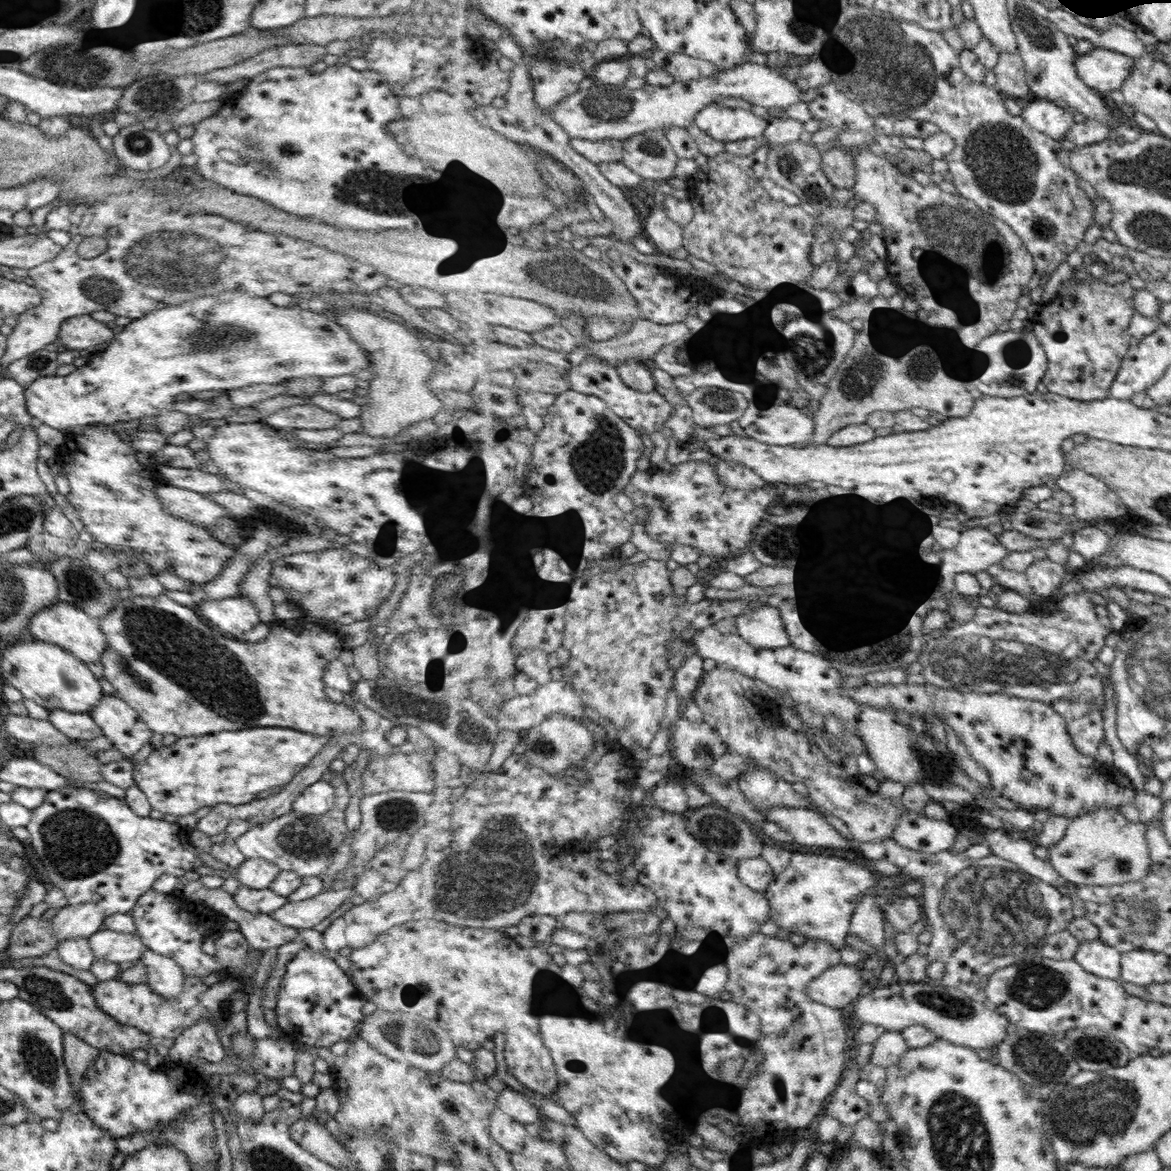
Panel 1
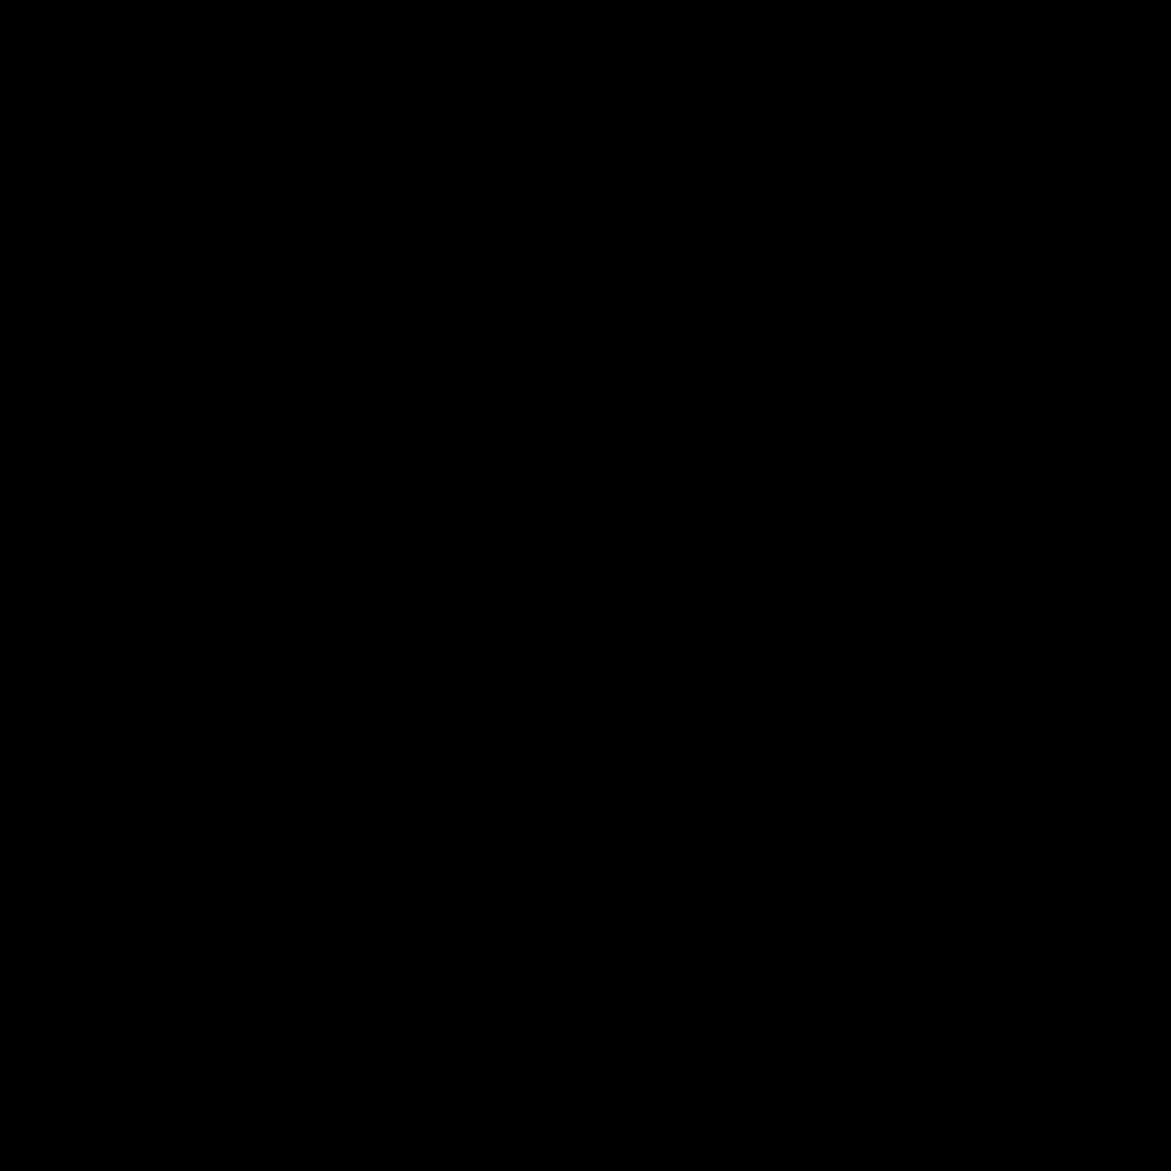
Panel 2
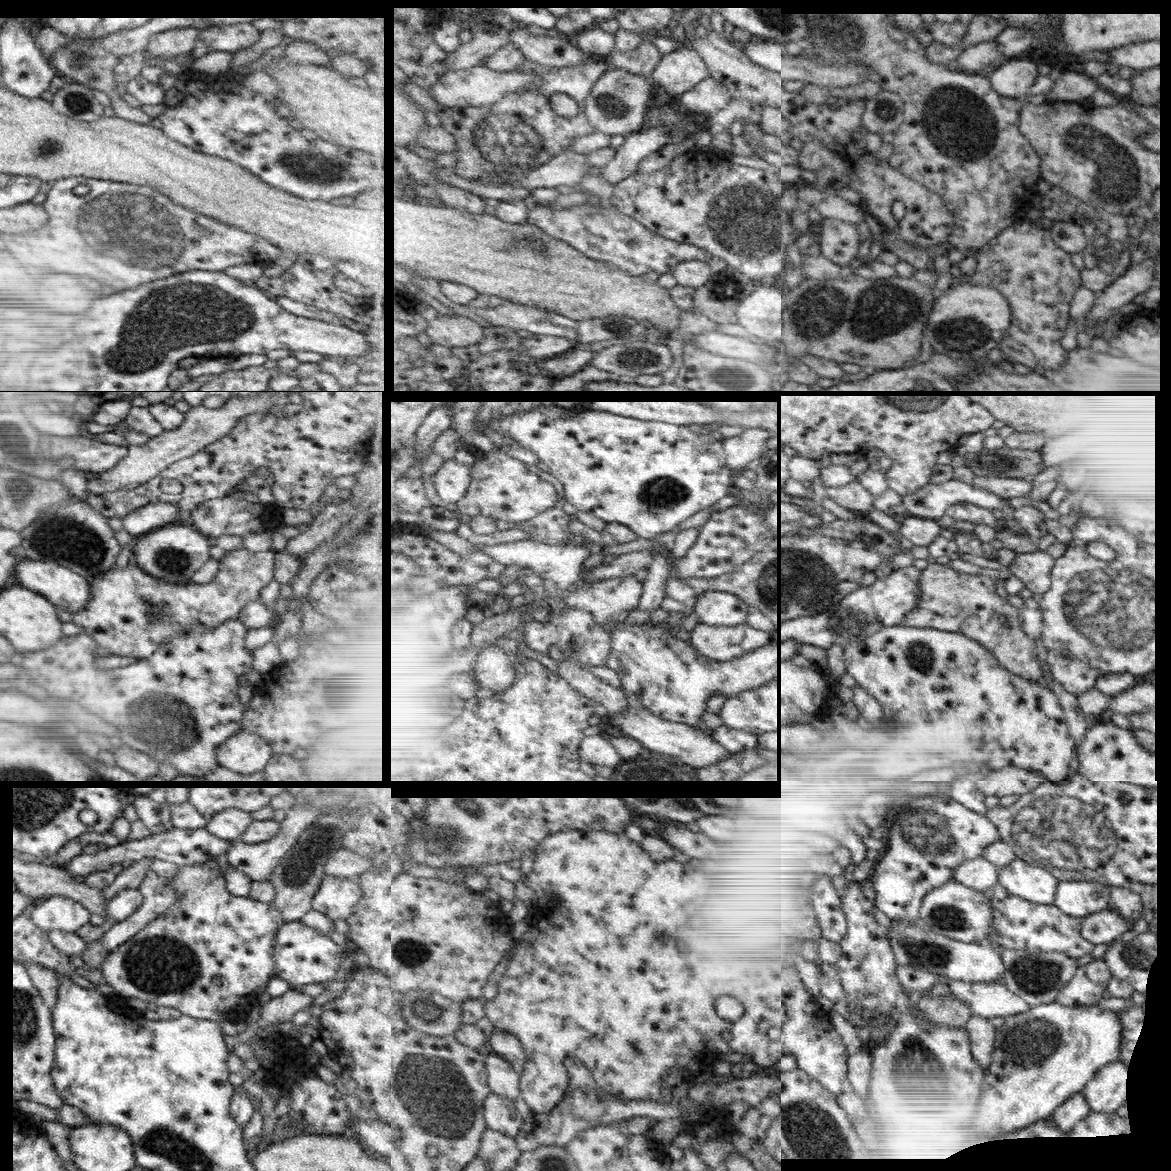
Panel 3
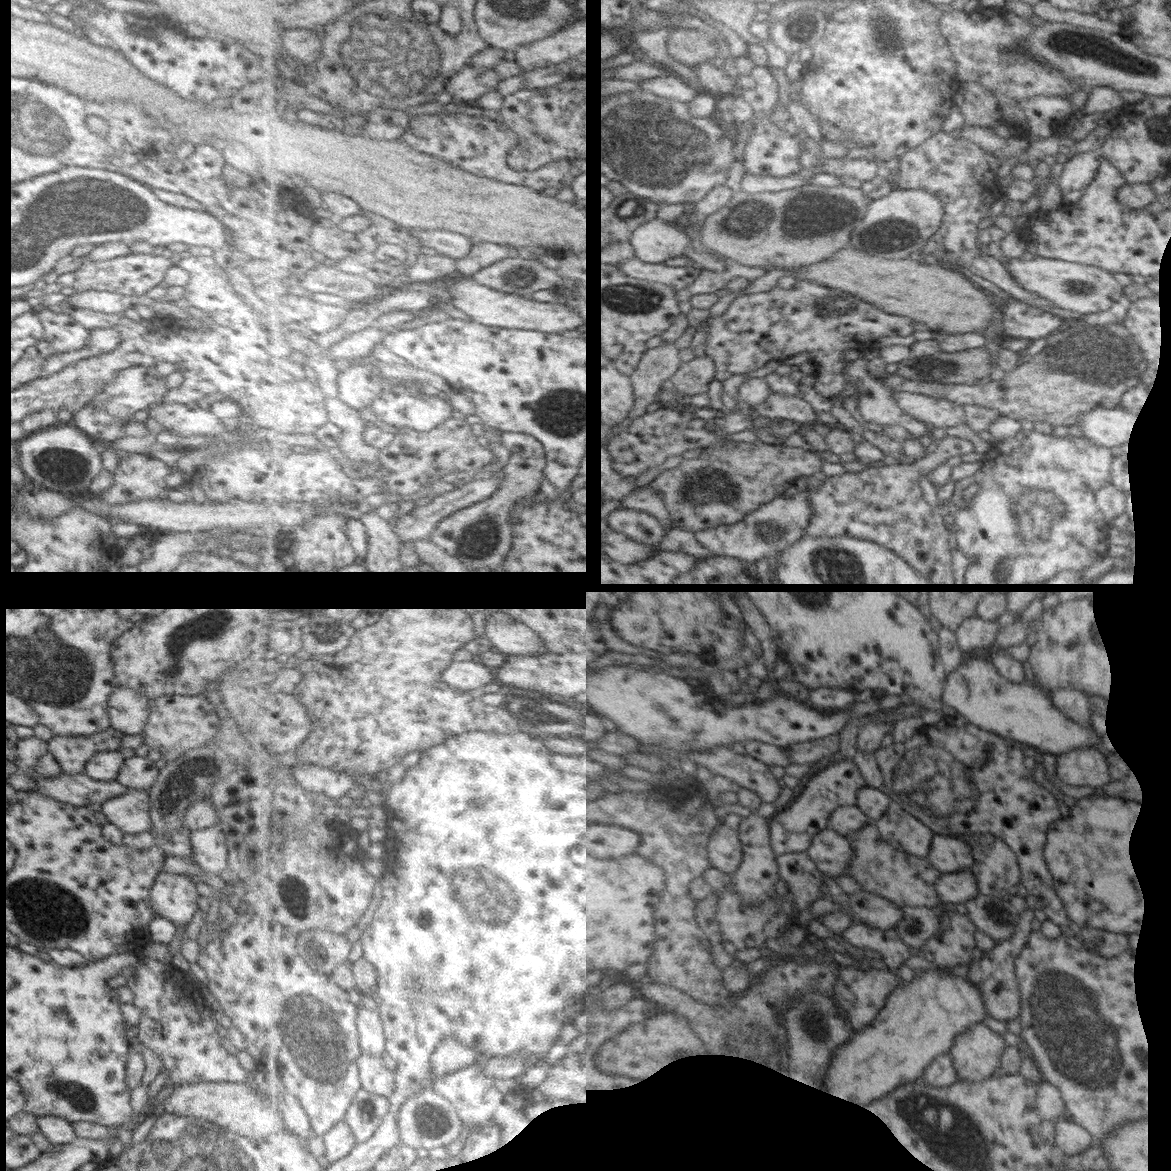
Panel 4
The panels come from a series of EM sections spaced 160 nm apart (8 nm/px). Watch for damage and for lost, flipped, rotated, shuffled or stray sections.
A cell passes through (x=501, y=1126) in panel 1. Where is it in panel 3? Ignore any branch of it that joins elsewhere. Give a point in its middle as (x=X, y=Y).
(x=502, y=1116)

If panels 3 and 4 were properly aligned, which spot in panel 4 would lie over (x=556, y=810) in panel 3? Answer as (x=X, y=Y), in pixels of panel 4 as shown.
(x=424, y=718)

